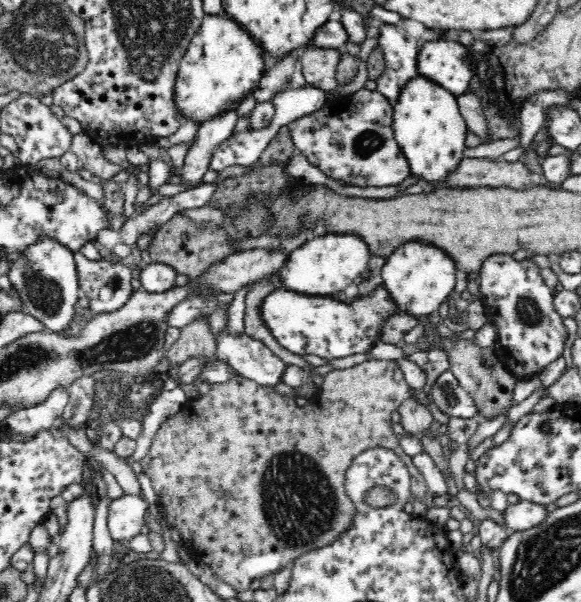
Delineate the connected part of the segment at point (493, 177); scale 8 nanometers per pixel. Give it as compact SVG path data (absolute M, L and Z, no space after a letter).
M466 158L458 164L458 170L448 176L448 182L440 186L426 184L428 192L438 187L508 187L512 190L532 190L540 185L541 179L534 174L526 162L508 162L504 158L494 161L480 158Z

